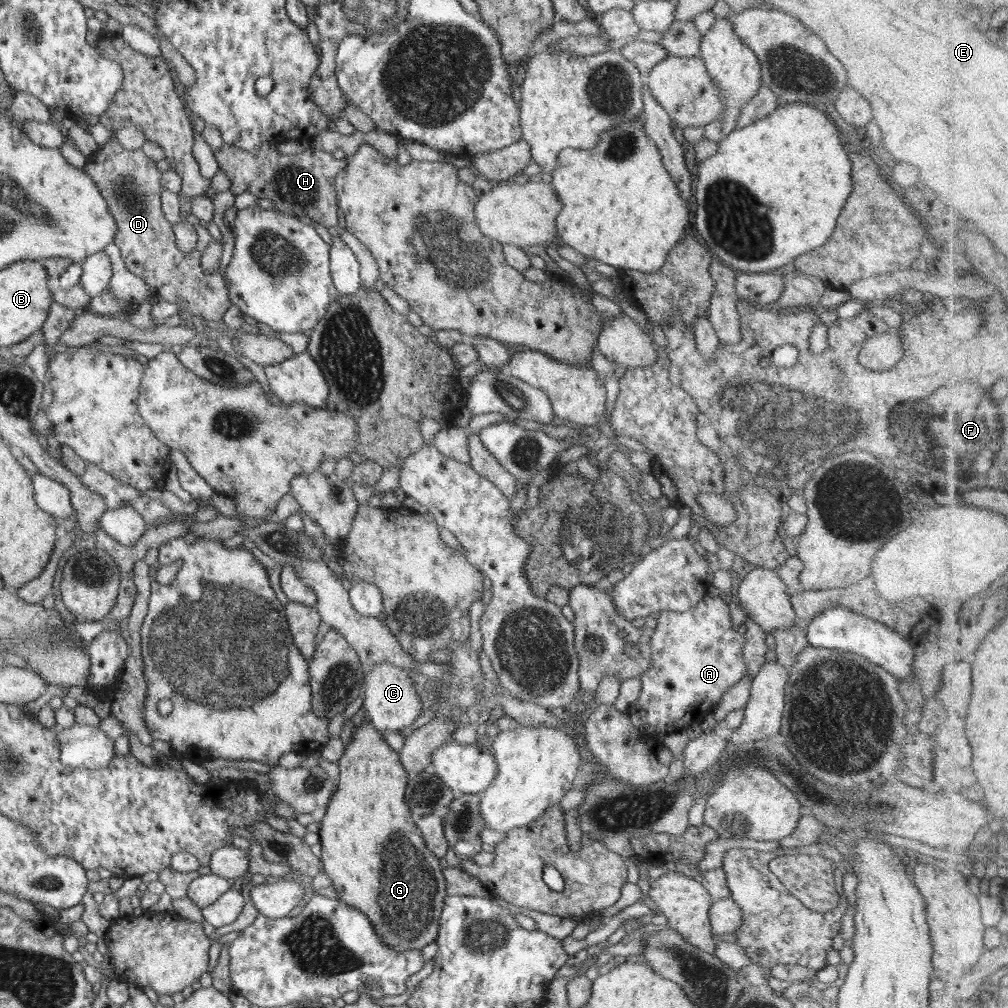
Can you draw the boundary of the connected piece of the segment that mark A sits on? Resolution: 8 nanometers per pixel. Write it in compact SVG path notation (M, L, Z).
M705 596L694 608L686 612L662 610L656 622L656 628L650 632L648 638L648 655L651 655L652 668L639 677L642 681L642 690L632 707L647 723L647 728L653 732L650 735L666 731L668 726L674 726L678 732L678 728L682 726L701 723L712 713L720 697L747 675L743 657L745 635L732 628L729 605L720 597Z

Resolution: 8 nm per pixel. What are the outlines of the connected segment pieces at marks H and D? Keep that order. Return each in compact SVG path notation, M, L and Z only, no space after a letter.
M223 143L214 156L219 168L232 180L229 190L235 196L241 198L242 194L250 192L258 199L271 200L275 204L274 209L284 214L298 218L302 214L327 228L337 227L336 211L339 201L335 190L335 178L346 166L345 158L336 159L321 148L307 148L302 153L285 155L270 143L262 143L249 151Z
M116 129L106 144L101 145L95 153L86 158L83 171L92 175L92 180L95 180L95 184L99 186L100 193L103 194L103 197L108 202L112 216L118 225L114 242L120 249L126 268L136 276L139 276L148 285L149 291L152 292L152 297L157 295L160 299L175 302L179 308L184 308L184 310L188 310L192 314L200 314L206 320L218 322L231 305L231 300L229 299L226 281L224 281L219 271L207 273L201 265L203 250L213 240L208 228L200 224L194 226L198 235L195 251L186 254L179 249L175 241L173 226L162 210L161 194L163 188L160 186L160 178L163 172L158 169L156 161L149 158L141 148L126 150L118 142L114 132L116 132Z

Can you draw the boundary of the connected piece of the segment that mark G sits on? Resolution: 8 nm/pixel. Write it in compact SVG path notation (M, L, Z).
M368 719L362 720L361 724L353 729L352 738L349 744L345 746L344 753L338 763L340 772L337 789L327 804L327 812L324 819L319 823L318 834L321 843L323 869L331 878L333 887L337 891L336 896L340 902L346 903L349 907L354 907L357 911L363 912L371 920L377 935L389 947L400 952L407 951L408 949L422 950L427 944L436 941L436 937L438 936L439 920L444 906L443 900L447 894L445 876L442 871L444 863L437 856L434 856L434 853L430 852L430 849L425 845L420 829L415 824L416 819L411 815L411 810L406 804L405 792L410 774L405 771L405 766L401 763L399 752L394 751L386 743L383 734Z

